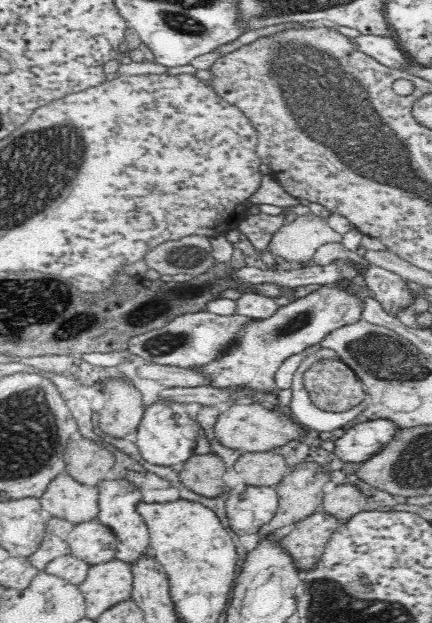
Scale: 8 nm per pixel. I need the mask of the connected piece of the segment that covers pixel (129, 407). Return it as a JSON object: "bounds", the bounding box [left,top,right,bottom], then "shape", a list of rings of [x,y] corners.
{"bounds":[99,378,144,438],"shape":[[[111,378],[103,389],[104,406],[99,412],[100,428],[111,438],[136,432],[144,414],[142,395],[126,379]]]}

